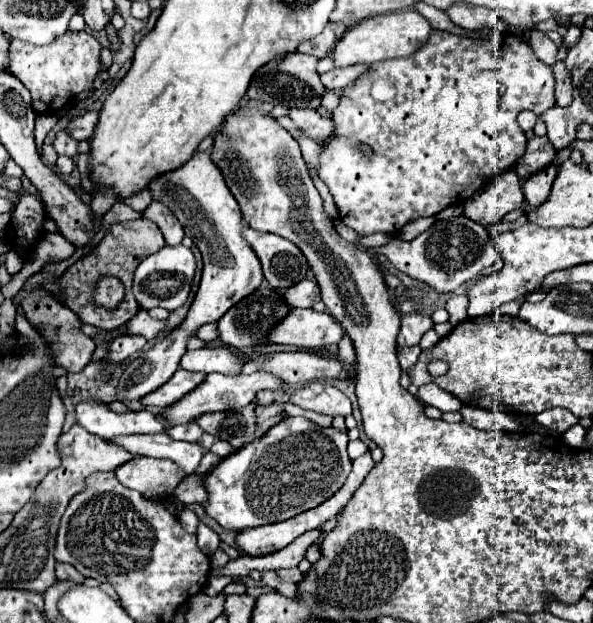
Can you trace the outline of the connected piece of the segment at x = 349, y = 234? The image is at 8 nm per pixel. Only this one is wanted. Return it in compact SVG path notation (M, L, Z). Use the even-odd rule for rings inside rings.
M341 220L335 222L335 230L345 240L351 243L356 243L359 238L359 234L353 229L347 227Z

